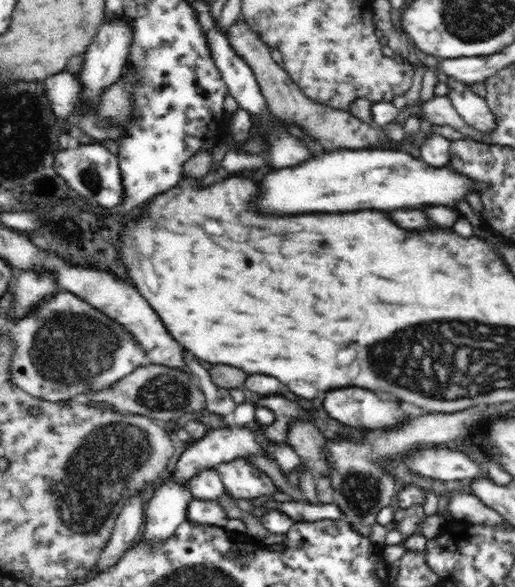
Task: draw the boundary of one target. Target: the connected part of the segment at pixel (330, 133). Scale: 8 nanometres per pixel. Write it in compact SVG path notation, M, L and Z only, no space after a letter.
M240 17L238 21L229 26L225 35L231 48L251 67L273 117L285 123L291 123L291 126L299 127L303 134L307 134L320 150L396 147L394 141L377 126L359 120L350 111L331 108L330 105L319 104L318 101L313 101L310 97L305 96L299 85L291 80L286 69L281 68L273 61L269 46L259 38L256 32L253 32L243 18Z

